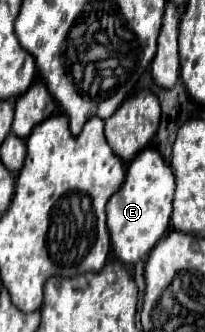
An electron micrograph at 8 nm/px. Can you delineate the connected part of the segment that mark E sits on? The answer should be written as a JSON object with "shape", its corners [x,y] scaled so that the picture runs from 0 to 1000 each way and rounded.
{"shape":[[[751,446],[683,452],[615,500],[615,542],[546,584],[527,639],[527,693],[546,723],[546,759],[595,795],[654,795],[702,777],[761,729],[820,699],[839,596],[859,572],[859,536],[820,488]]]}

